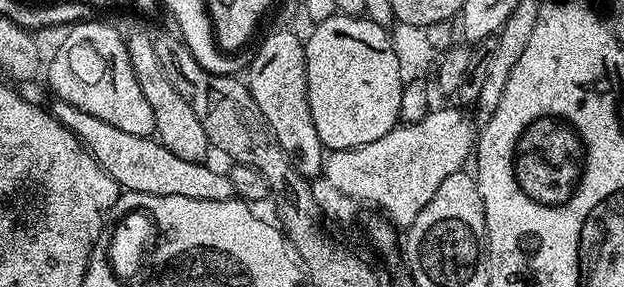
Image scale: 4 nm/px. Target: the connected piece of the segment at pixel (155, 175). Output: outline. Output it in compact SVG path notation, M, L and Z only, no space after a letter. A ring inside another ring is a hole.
M58 101L55 104L52 114L56 121L60 121L60 125L68 128L86 146L104 173L115 179L123 192L192 197L200 201L228 201L235 198L232 181L225 170L217 171L209 167L206 161L184 161L184 157L176 157L176 153L159 143L157 138L124 133L124 129L116 129L116 125L108 125L108 121L100 121L100 117L92 117L92 113L84 113L84 109L76 109L76 105L71 103Z

